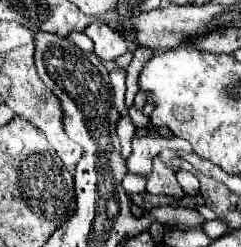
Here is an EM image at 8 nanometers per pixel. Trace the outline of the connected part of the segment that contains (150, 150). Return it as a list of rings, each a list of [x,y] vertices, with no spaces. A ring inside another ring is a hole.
[[[133,138],[133,152],[127,158],[127,170],[131,174],[139,174],[143,178],[147,178],[151,174],[153,168],[153,156],[159,154],[161,150],[179,150],[179,152],[191,152],[189,142],[183,142],[181,138]]]

